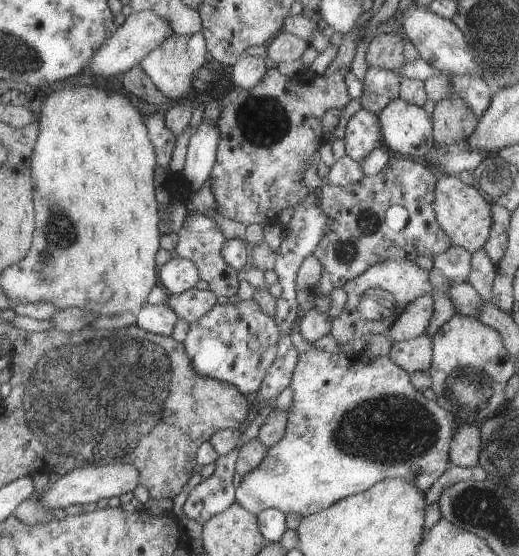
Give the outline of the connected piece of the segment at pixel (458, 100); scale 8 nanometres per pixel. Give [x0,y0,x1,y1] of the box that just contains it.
[430,92,478,144]

